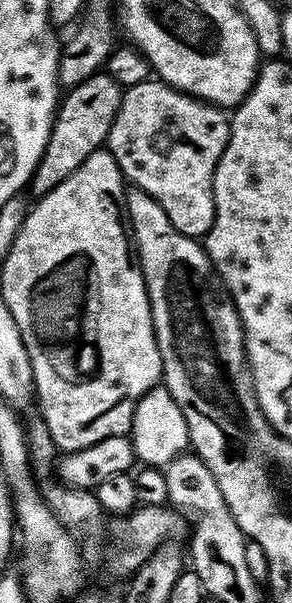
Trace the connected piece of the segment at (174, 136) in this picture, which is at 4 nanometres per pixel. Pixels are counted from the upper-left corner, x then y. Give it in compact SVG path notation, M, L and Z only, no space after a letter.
M151 78L123 91L120 110L112 122L108 150L116 158L123 177L150 195L180 234L202 238L214 221L214 171L229 137L230 116L217 104L207 104L162 80Z

